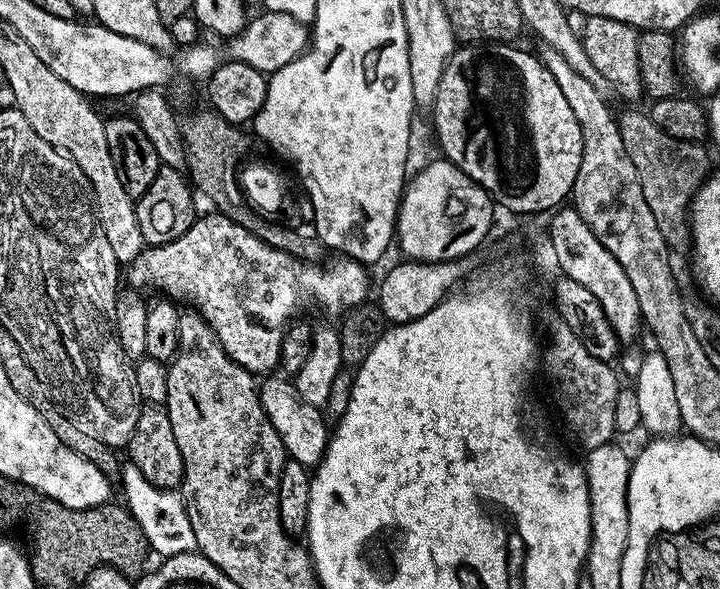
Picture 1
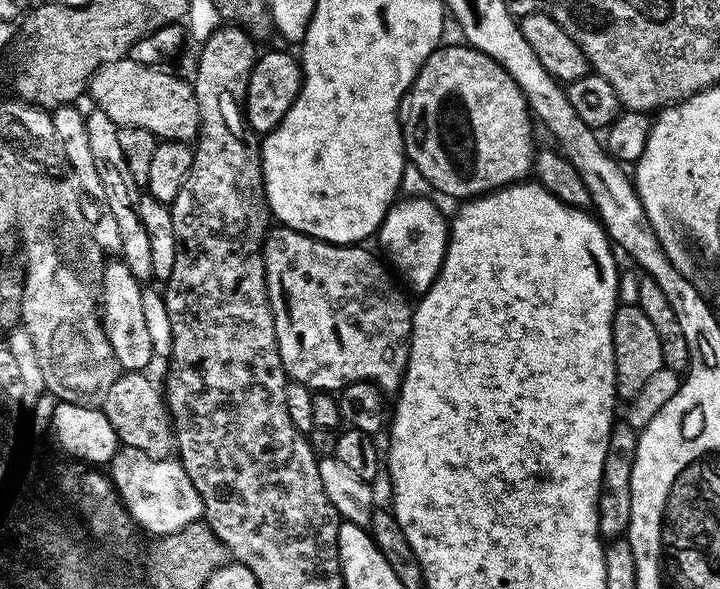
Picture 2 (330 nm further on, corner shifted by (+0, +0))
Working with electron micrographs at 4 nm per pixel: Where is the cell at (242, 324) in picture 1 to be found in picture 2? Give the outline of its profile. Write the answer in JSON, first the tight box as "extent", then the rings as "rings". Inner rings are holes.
{"extent":[264,226,414,394],"rings":[[[276,226],[264,237],[264,277],[268,287],[268,304],[272,308],[278,354],[284,367],[284,375],[289,381],[304,384],[313,390],[331,393],[344,389],[348,384],[364,380],[373,381],[384,394],[395,394],[400,391],[400,384],[404,381],[404,371],[408,365],[408,351],[412,345],[412,313],[414,308],[411,303],[408,305],[407,298],[396,289],[395,282],[388,277],[389,269],[383,263],[381,264],[364,249],[364,246],[331,244],[325,240],[302,234],[293,228]]]}

